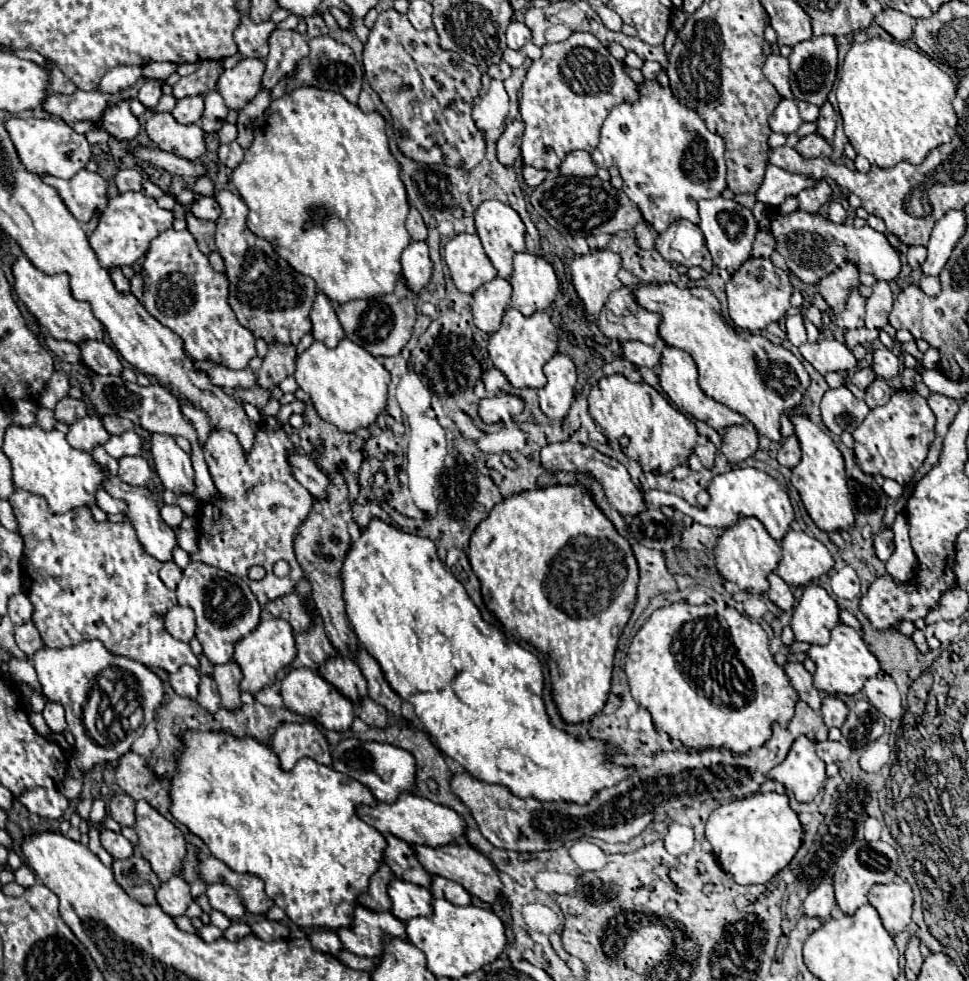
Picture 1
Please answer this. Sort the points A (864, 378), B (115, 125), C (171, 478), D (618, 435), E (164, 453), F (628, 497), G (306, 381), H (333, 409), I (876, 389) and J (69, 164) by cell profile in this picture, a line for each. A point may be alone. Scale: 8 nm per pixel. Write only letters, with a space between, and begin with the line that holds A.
A
B
C E
D
F
G H
I
J

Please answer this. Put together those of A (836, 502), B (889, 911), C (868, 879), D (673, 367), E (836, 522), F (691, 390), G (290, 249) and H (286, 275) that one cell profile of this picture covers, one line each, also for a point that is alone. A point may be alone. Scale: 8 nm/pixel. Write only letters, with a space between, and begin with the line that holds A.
A E
B
C
D F
G
H

